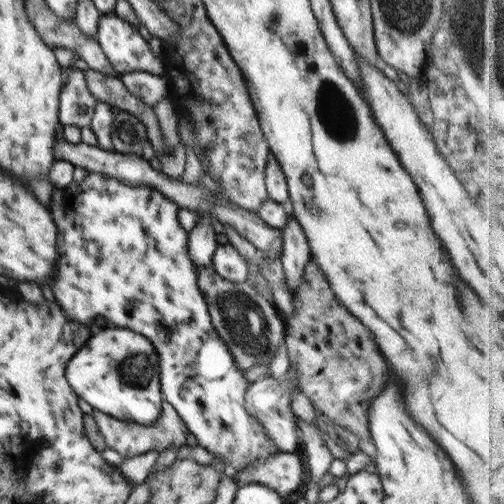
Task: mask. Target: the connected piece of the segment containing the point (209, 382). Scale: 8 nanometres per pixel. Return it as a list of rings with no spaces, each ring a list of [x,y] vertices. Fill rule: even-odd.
[[[90,171],[84,180],[77,184],[72,181],[69,186],[64,188],[55,188],[52,193],[49,209],[56,223],[58,229],[58,238],[56,238],[56,245],[58,245],[58,258],[56,258],[56,272],[54,272],[54,282],[52,282],[51,293],[52,296],[60,308],[64,310],[64,314],[86,326],[86,328],[96,329],[93,322],[97,317],[104,317],[106,320],[106,326],[118,326],[118,328],[130,328],[130,330],[136,330],[138,334],[144,334],[151,343],[153,343],[157,354],[159,355],[160,364],[160,384],[161,394],[176,411],[186,427],[189,433],[194,435],[198,440],[199,446],[204,447],[208,452],[214,453],[224,461],[227,465],[227,473],[239,472],[243,468],[247,468],[249,464],[253,464],[255,460],[262,458],[271,458],[274,453],[280,453],[278,447],[274,447],[269,439],[265,436],[264,430],[260,427],[260,424],[252,418],[245,408],[244,396],[246,389],[250,387],[250,382],[244,378],[244,371],[239,368],[232,356],[231,350],[228,349],[228,345],[218,336],[216,330],[214,330],[211,323],[211,316],[206,304],[206,299],[202,295],[202,291],[198,288],[197,283],[197,269],[188,253],[188,232],[180,225],[178,221],[179,205],[173,202],[170,198],[167,198],[164,194],[160,193],[160,190],[156,187],[148,185],[128,185],[118,181],[118,179],[108,175],[106,173],[98,173],[98,171]]]

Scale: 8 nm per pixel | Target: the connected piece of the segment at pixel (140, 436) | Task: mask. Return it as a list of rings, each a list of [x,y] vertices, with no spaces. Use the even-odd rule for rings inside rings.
[[[94,410],[93,417],[106,448],[116,450],[125,460],[150,450],[146,426],[119,420],[98,410]]]

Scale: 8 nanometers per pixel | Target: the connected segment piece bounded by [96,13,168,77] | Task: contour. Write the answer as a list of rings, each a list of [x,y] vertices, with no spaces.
[[[115,13],[102,14],[98,19],[96,40],[118,77],[136,70],[156,75],[168,71],[165,63],[154,56],[149,41]]]

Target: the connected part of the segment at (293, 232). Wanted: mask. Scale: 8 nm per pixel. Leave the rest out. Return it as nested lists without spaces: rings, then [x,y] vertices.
[[[283,204],[288,209],[286,225],[280,228],[282,232],[282,266],[285,273],[286,284],[293,294],[298,292],[304,279],[304,267],[310,261],[311,254],[308,248],[306,235],[294,216],[292,206]]]

